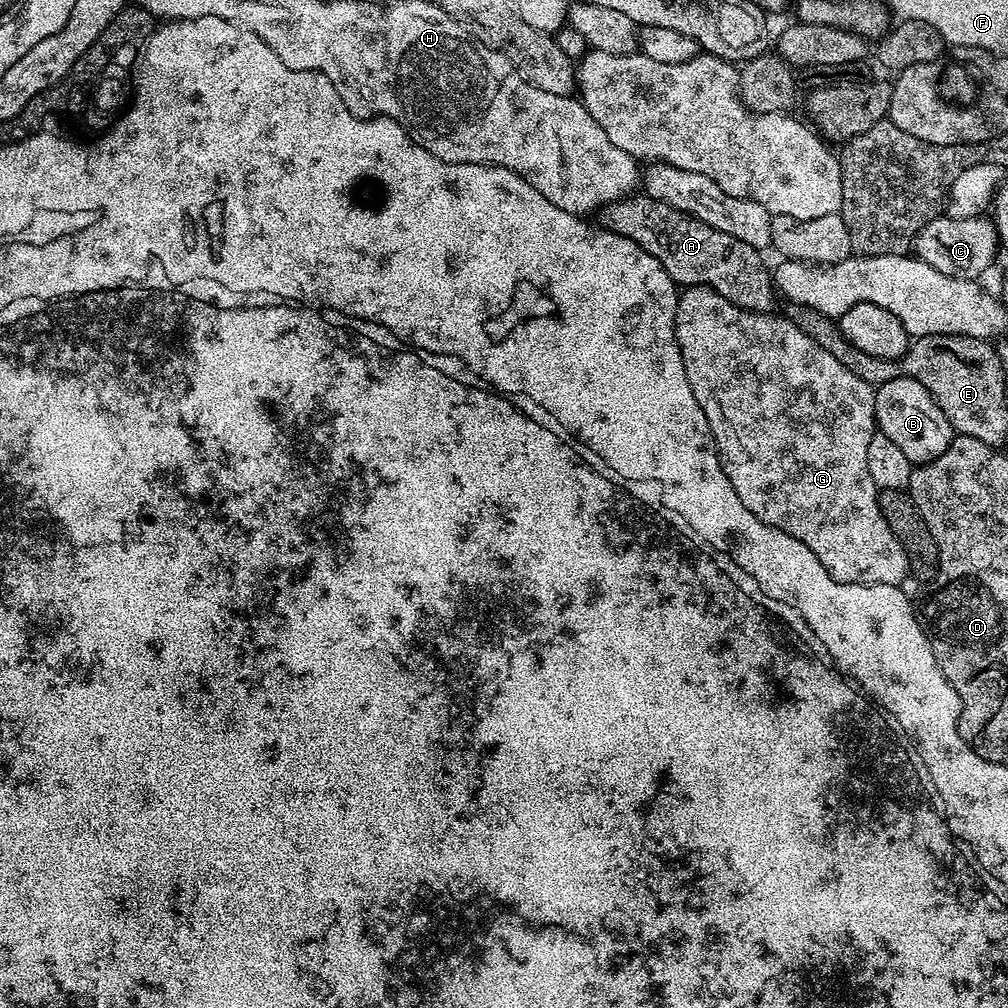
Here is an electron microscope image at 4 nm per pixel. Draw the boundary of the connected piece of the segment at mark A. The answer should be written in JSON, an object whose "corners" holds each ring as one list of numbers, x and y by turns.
{"corners":[[647,194,618,200,611,205,611,212,612,217,606,220,607,227,654,254,677,286,705,284,722,294,722,298,734,302,734,306,751,312,771,313,775,309,772,307,778,301,778,289,773,273,760,257,763,256,761,249,738,242,738,238,722,234,722,230,716,230,682,210,674,210,666,202,653,200]]}

